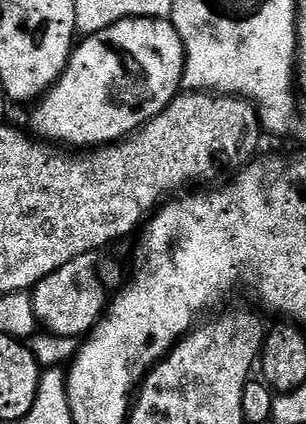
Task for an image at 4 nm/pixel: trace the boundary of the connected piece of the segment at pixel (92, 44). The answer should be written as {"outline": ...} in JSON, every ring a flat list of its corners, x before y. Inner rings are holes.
{"outline":[[169,18,125,19,99,35,85,36,75,46,64,74,37,100,29,130,39,140,70,149,113,145,172,102,182,87,185,68,184,41]]}

